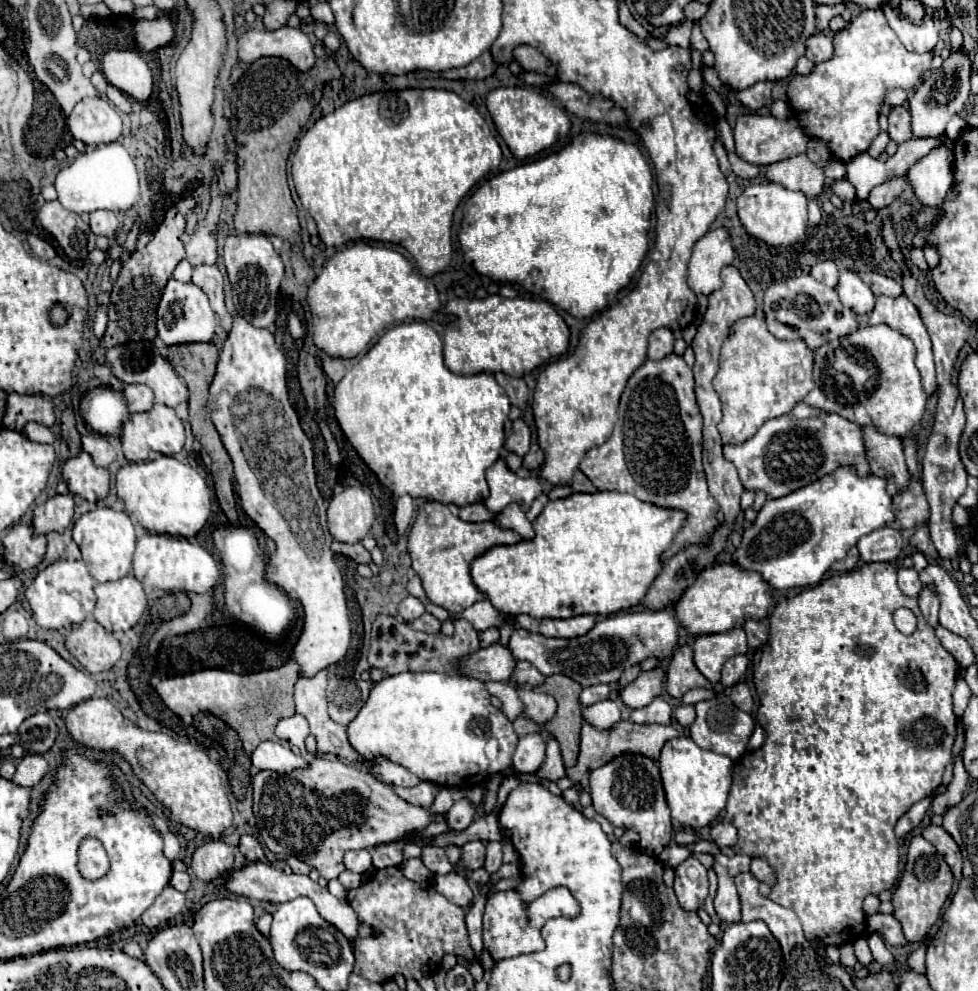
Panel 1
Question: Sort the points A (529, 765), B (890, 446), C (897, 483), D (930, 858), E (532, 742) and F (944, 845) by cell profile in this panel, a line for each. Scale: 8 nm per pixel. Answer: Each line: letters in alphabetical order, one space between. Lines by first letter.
A E
B C
D
F

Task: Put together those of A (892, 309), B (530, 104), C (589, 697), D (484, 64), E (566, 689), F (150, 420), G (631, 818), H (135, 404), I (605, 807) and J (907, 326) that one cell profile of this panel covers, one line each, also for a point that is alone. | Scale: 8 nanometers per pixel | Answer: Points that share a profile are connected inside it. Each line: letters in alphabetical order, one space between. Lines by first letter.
A J
B
C
D
E
F
G I
H

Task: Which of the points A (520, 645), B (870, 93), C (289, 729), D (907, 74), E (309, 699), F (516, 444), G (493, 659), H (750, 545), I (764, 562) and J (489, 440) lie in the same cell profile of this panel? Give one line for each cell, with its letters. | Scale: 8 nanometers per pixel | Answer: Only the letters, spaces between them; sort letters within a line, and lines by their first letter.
A
B D
C
E
F
G
H I
J

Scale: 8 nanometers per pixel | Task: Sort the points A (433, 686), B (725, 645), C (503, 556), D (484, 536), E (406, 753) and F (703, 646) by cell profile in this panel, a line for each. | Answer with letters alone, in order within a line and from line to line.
A E
B F
C
D

